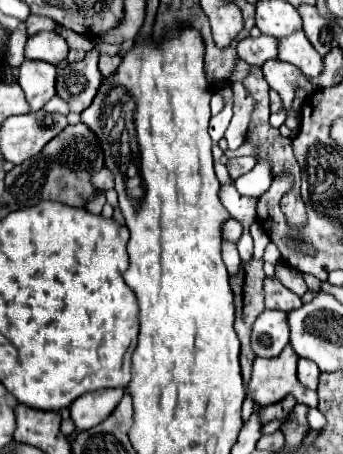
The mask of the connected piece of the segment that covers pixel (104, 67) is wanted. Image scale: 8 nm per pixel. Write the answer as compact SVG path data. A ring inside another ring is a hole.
M102 54L100 56L100 62L98 62L98 68L102 74L110 74L118 68L118 62L120 62L120 56L110 56L110 54Z

